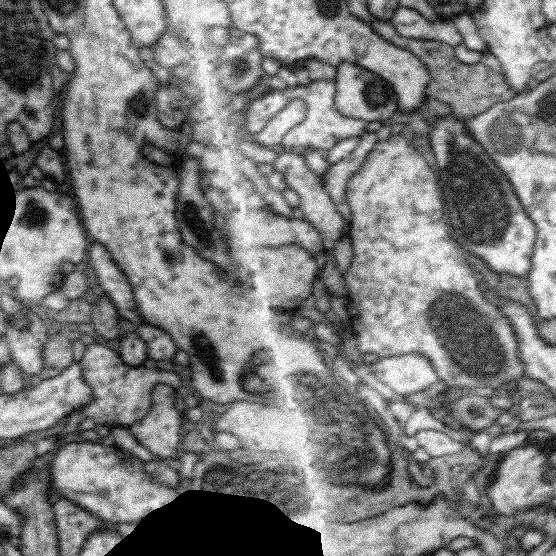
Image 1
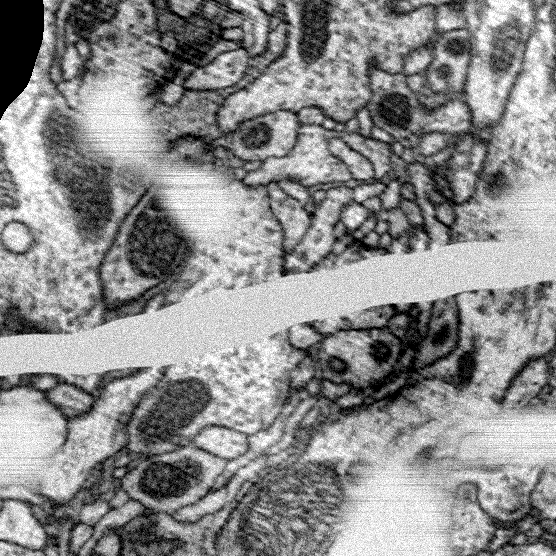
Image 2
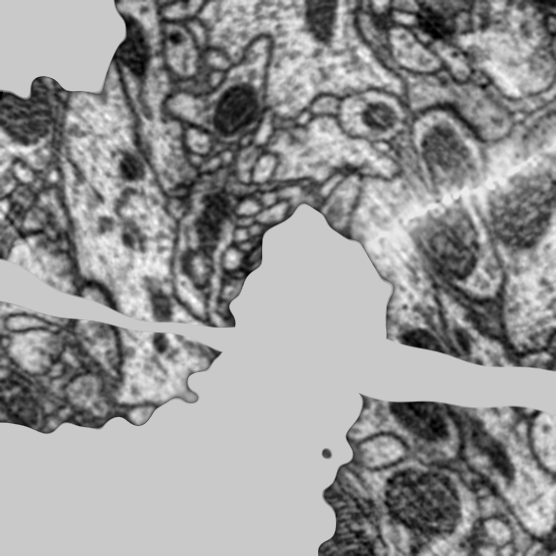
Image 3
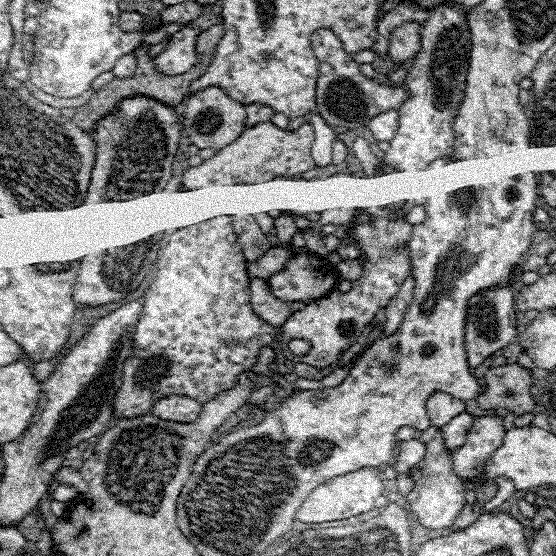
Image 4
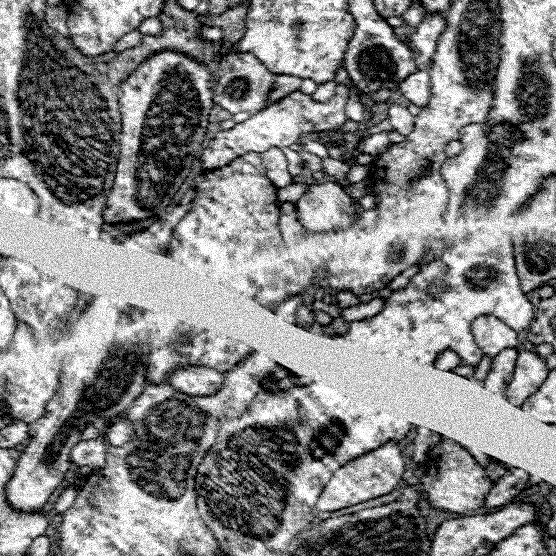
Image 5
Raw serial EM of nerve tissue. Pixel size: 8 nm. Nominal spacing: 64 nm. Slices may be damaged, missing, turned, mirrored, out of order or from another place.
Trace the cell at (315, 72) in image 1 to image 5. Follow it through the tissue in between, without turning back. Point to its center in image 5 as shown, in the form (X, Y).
(284, 84)

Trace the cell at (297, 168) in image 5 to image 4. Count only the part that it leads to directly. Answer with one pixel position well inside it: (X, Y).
(263, 220)

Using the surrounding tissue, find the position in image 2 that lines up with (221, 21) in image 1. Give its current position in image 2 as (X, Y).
(415, 64)

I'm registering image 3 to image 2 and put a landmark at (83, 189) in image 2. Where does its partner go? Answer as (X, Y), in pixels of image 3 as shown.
(524, 195)

